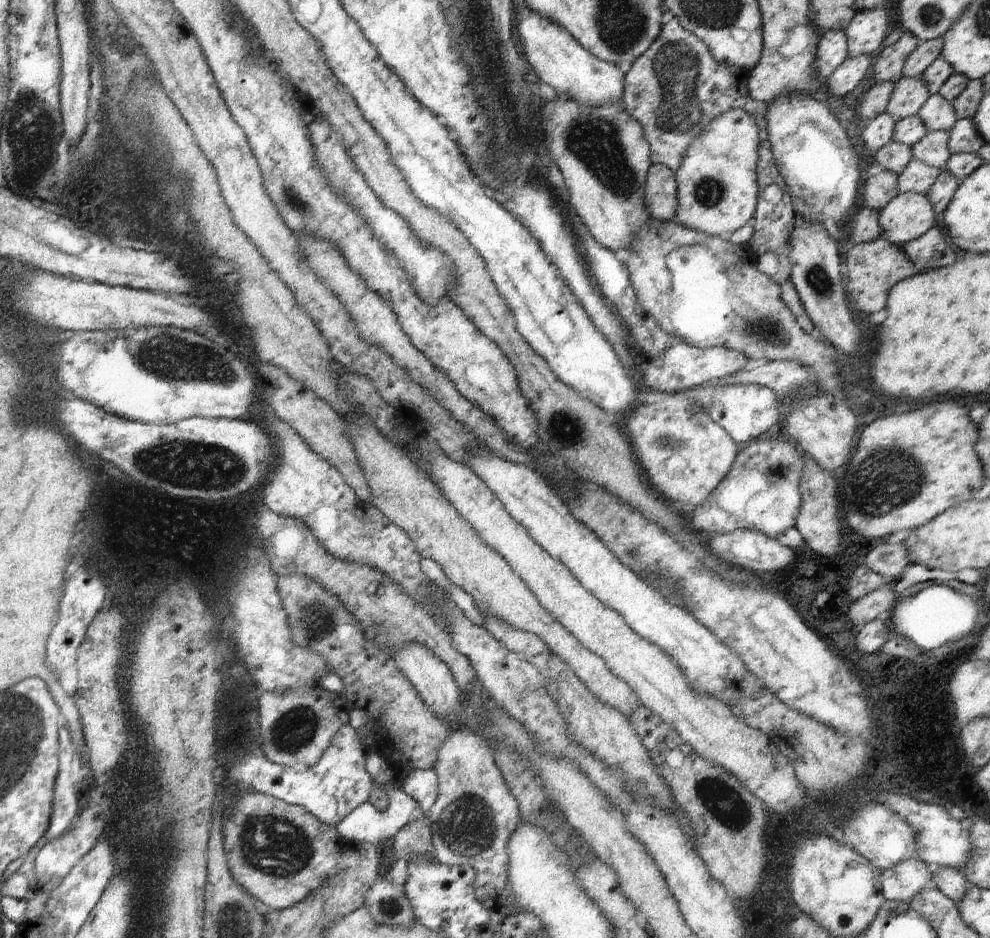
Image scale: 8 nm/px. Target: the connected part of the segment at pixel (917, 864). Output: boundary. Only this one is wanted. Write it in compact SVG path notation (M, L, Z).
M920 859L897 862L881 871L882 894L888 901L909 902L924 887L936 889L932 875L932 867Z

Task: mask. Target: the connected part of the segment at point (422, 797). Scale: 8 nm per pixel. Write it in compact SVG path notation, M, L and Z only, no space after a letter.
M415 769L401 780L400 790L416 800L426 814L437 797L437 774L434 769Z

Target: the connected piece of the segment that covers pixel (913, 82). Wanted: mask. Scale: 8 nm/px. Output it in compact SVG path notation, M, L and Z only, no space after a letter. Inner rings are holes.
M902 77L895 82L885 112L895 121L911 117L924 106L931 94L920 77Z

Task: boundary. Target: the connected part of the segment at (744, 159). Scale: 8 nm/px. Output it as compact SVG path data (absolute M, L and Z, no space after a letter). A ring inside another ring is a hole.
M740 109L726 111L704 127L675 171L678 223L707 235L726 237L752 221L759 197L756 167L760 137L754 118Z

